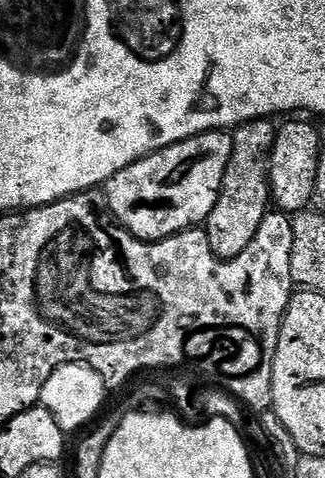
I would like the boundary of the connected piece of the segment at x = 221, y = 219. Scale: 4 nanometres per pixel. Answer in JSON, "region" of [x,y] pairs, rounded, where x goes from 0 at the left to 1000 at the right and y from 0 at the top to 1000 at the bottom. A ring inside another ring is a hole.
{"region":[[[812,249],[760,253],[711,278],[717,316],[705,324],[705,349],[692,349],[692,366],[680,374],[680,408],[668,408],[668,425],[631,464],[643,517],[655,517],[655,533],[686,546],[729,542],[729,533],[778,508],[791,475],[803,475],[825,450],[837,427],[834,326],[849,276],[849,255]]]}

